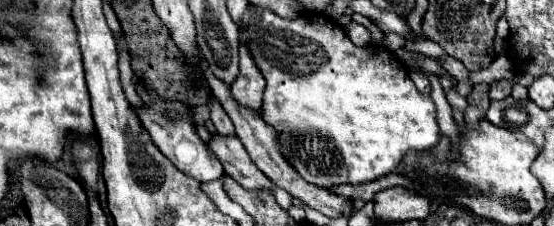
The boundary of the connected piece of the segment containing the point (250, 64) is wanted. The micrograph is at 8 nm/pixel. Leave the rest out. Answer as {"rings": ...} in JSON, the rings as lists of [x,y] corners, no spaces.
{"rings":[[[241,42],[239,54],[241,54],[241,64],[239,64],[241,72],[239,72],[237,80],[231,84],[231,94],[241,106],[259,112],[263,90],[265,90],[265,80],[263,80],[261,72],[257,70],[245,42]]]}

